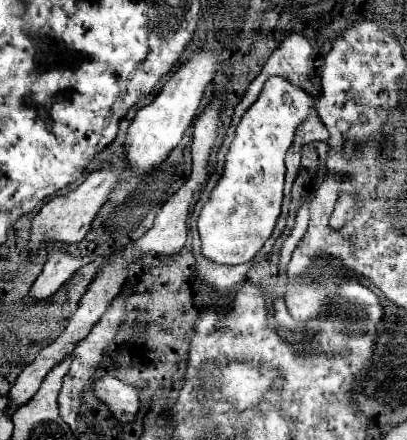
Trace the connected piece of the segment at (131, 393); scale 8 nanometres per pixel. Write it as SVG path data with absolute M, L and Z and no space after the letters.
M103 375L93 385L95 397L99 397L121 423L131 423L139 411L139 391L111 375Z

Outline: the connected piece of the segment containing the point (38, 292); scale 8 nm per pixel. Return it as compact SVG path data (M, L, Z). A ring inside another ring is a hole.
M47 243L47 261L43 265L41 275L35 279L33 287L31 287L31 297L37 299L45 299L49 295L53 295L67 279L71 279L71 275L91 263L93 259L77 259L71 257L61 245L57 243Z

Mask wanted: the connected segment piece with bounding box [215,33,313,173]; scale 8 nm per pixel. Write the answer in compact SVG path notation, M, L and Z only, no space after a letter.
M289 33L283 41L281 41L281 45L273 51L273 55L267 59L267 63L265 63L265 71L263 73L259 73L259 77L255 77L253 81L251 81L251 85L249 85L249 89L247 89L247 93L243 95L243 99L241 99L241 103L235 107L235 115L233 115L233 121L231 121L231 129L227 131L227 137L225 137L225 141L223 141L223 145L221 145L221 149L219 149L219 153L217 153L217 171L215 173L221 173L223 171L223 161L225 161L225 155L227 155L227 149L229 149L229 143L233 141L233 131L235 131L235 127L237 127L237 123L241 121L241 115L255 103L255 99L257 99L257 95L259 95L259 91L261 91L261 87L263 87L263 83L271 77L271 75L285 75L285 79L289 81L289 83L293 83L295 87L301 87L301 89L309 89L311 87L311 83L313 83L313 79L309 79L309 69L311 69L311 59L313 59L313 45L303 37L303 35L299 35L299 33Z

